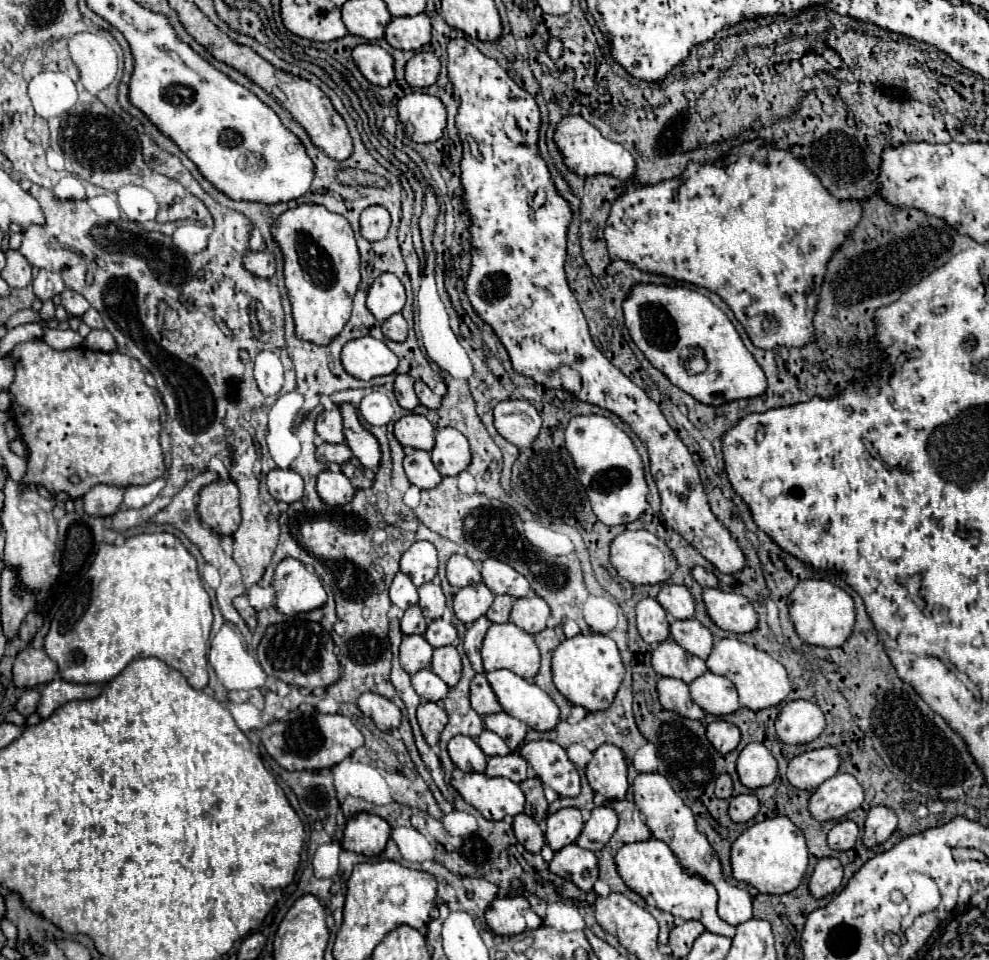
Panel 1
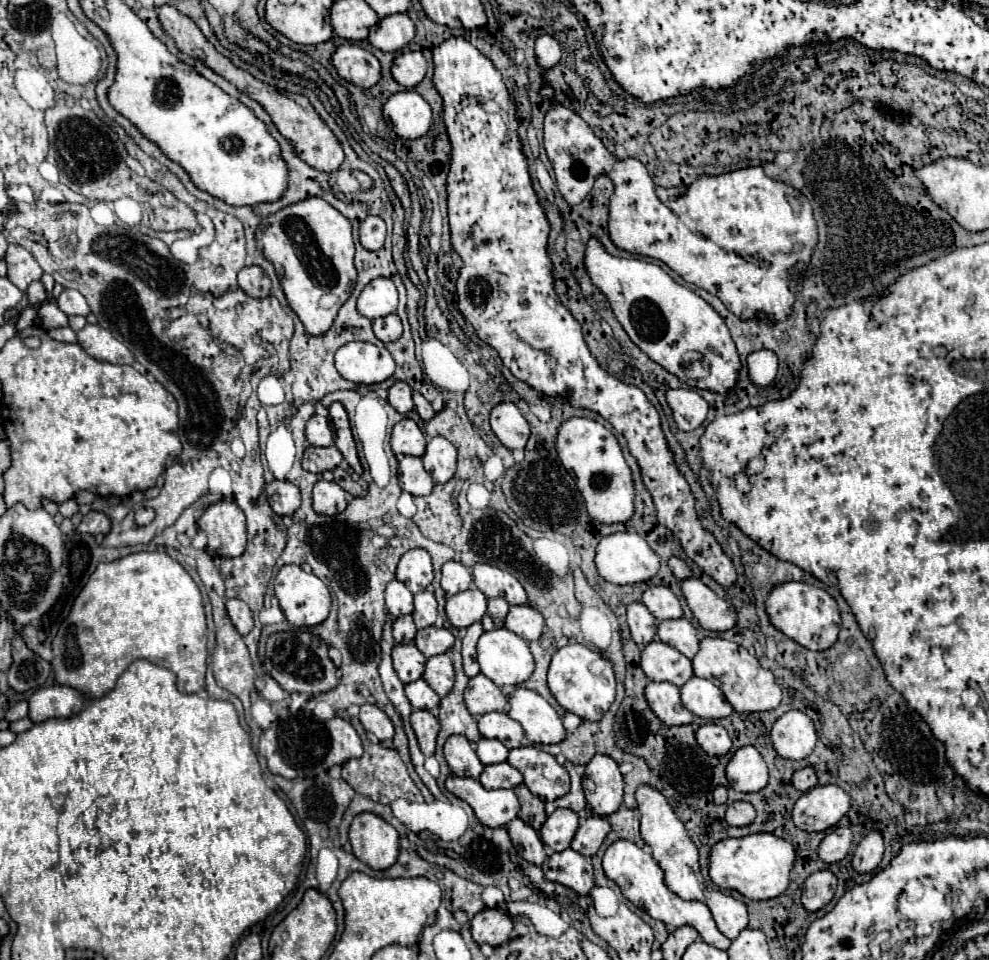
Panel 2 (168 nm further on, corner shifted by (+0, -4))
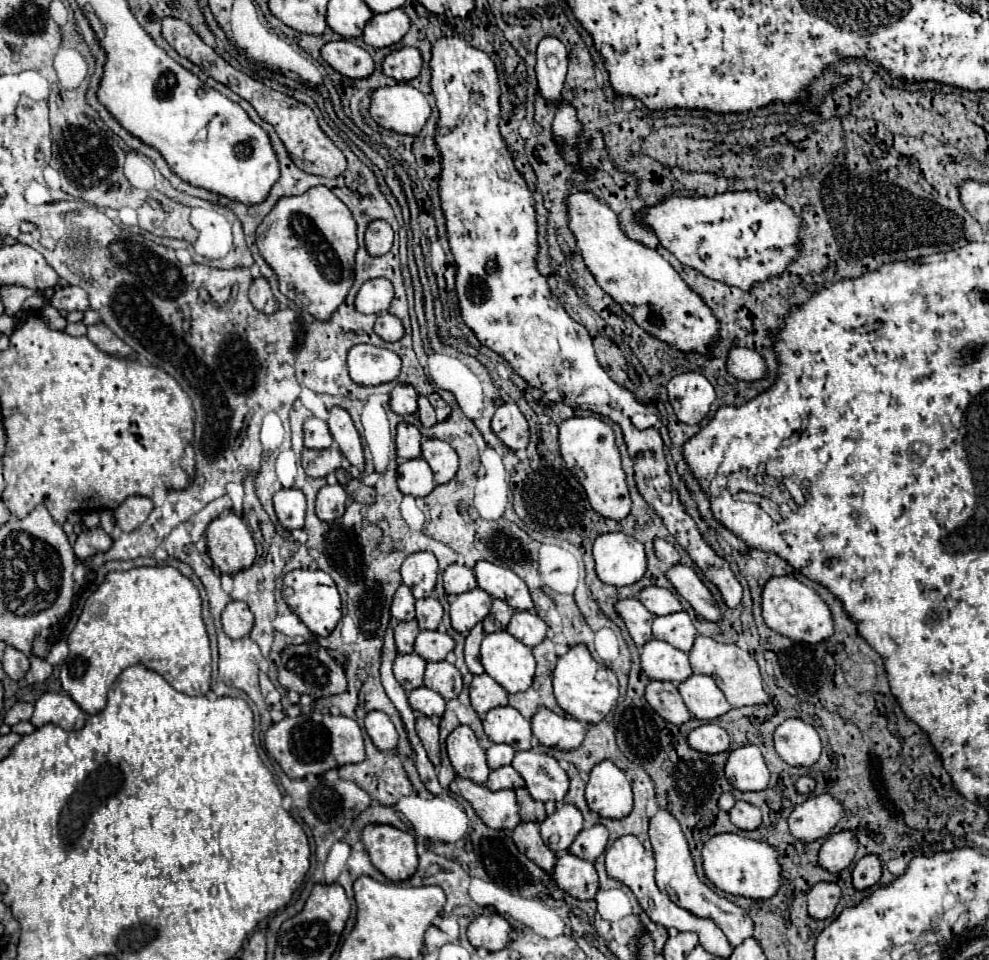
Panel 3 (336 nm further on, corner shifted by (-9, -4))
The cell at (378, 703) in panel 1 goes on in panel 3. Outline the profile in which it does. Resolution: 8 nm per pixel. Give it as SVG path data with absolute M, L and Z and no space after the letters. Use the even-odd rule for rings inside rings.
M370 711L366 715L364 727L366 727L366 733L378 751L388 751L388 749L396 747L398 733L396 733L396 729L394 729L394 725L386 713Z

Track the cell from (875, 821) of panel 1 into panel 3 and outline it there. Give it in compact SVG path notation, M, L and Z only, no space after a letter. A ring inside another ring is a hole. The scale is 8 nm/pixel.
M866 855L856 863L852 871L852 885L856 891L870 889L880 881L880 875L882 875L880 859L876 855Z

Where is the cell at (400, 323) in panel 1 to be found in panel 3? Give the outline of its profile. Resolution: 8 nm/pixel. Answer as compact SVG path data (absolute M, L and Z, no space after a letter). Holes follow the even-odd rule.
M380 313L378 315L378 319L374 323L374 331L384 341L398 341L404 335L404 327L402 327L400 319L390 315L390 313Z

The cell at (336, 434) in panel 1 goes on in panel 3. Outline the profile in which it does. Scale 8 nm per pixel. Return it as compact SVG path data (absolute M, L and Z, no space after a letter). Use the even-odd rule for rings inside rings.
M310 417L304 421L304 447L306 449L328 449L332 445L332 435L326 421Z

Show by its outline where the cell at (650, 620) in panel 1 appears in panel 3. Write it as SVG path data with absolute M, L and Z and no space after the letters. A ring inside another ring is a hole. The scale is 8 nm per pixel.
M622 599L616 605L616 613L622 617L632 641L640 649L652 639L652 619L654 615L638 599Z

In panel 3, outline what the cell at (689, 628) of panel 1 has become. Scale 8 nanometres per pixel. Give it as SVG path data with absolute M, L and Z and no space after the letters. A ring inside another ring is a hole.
M678 611L678 613L654 617L652 635L656 639L662 639L662 641L674 645L676 649L688 653L692 649L692 645L694 645L696 629L694 629L688 613L686 611Z

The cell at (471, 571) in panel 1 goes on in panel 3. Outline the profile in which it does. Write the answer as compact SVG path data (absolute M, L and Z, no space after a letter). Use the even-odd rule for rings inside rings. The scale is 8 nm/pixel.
M454 563L454 565L446 567L446 571L444 571L444 589L446 589L448 595L460 595L460 593L472 591L476 587L478 585L476 585L474 571L468 569L466 565Z

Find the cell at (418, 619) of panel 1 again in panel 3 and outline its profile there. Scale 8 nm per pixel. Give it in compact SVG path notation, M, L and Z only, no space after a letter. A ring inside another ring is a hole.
M412 619L412 621L402 621L396 625L394 629L394 643L396 643L396 649L400 655L406 655L412 651L414 647L414 639L416 635L420 633L418 629L418 623Z

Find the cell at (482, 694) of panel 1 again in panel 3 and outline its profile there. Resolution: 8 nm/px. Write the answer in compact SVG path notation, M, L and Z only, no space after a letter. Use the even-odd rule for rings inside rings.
M474 675L470 685L470 703L474 711L484 717L490 709L508 705L508 693L502 685L498 685L490 675Z

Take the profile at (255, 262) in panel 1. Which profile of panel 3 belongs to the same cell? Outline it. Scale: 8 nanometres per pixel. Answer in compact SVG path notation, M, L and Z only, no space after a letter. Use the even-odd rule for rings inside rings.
M260 277L260 279L256 279L256 281L252 283L252 287L250 287L250 301L252 301L252 305L254 305L258 311L262 311L262 313L266 313L266 315L278 311L276 299L274 299L274 295L272 295L272 291L270 291L270 285L268 285L268 281L266 281L264 277Z

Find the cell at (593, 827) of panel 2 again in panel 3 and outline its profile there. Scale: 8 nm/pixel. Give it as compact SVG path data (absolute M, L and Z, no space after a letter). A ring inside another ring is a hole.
M598 823L598 825L592 825L590 829L580 831L568 851L586 861L594 861L600 853L604 853L606 843L608 843L608 829Z

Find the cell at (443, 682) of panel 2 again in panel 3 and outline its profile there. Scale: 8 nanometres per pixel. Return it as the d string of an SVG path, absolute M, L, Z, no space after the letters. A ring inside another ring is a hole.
M436 661L426 665L424 685L440 693L444 699L454 699L462 691L462 677L454 665L446 661Z

